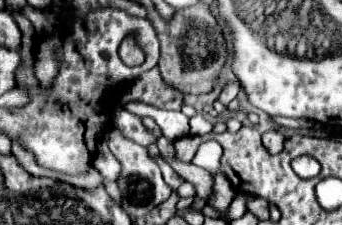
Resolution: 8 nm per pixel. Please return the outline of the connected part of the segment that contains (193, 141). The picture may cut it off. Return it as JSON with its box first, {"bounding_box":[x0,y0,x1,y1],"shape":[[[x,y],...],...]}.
{"bounding_box":[175,136,203,162],"shape":[[[183,136],[181,140],[175,142],[177,158],[183,160],[183,162],[191,162],[191,158],[197,152],[197,148],[199,148],[201,142],[203,142],[203,136]]]}

